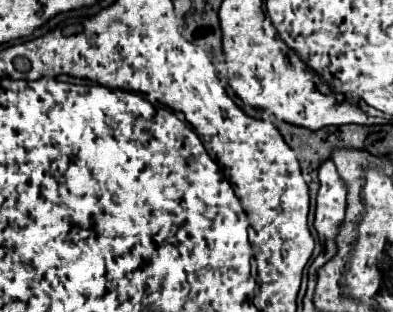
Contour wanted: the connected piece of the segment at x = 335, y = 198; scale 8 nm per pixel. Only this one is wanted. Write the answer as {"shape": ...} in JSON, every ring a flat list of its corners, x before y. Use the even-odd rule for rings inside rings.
{"shape":[[328,160,320,166,318,176,320,176,320,190,318,190,318,200,316,200,314,228,318,230,318,236,324,244,324,252,312,264,314,276,322,264,326,264,330,258,336,256,336,250,338,250,336,236,338,236,338,230,344,222,346,194,348,194,346,184,340,178,332,160]]}

